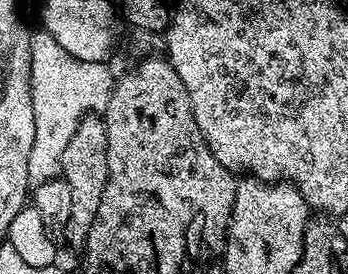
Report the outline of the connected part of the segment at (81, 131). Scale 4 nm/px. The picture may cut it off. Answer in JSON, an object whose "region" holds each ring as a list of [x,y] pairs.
{"region":[[[94,113],[82,118],[76,133],[72,133],[72,141],[68,141],[68,149],[64,149],[61,178],[65,179],[72,193],[72,213],[68,213],[64,238],[78,249],[85,244],[88,229],[92,229],[92,221],[96,221],[100,197],[104,197],[104,185],[108,181],[108,133],[105,118]]]}

